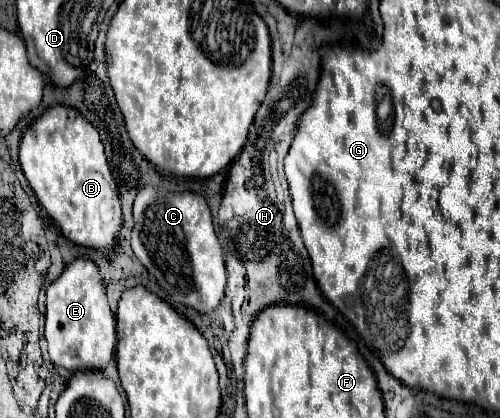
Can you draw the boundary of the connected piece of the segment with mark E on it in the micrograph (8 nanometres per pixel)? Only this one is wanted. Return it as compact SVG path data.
M75 259L65 267L61 277L47 287L45 337L49 343L51 361L69 371L101 371L113 359L117 343L115 317L111 315L105 285L95 263L87 259Z

